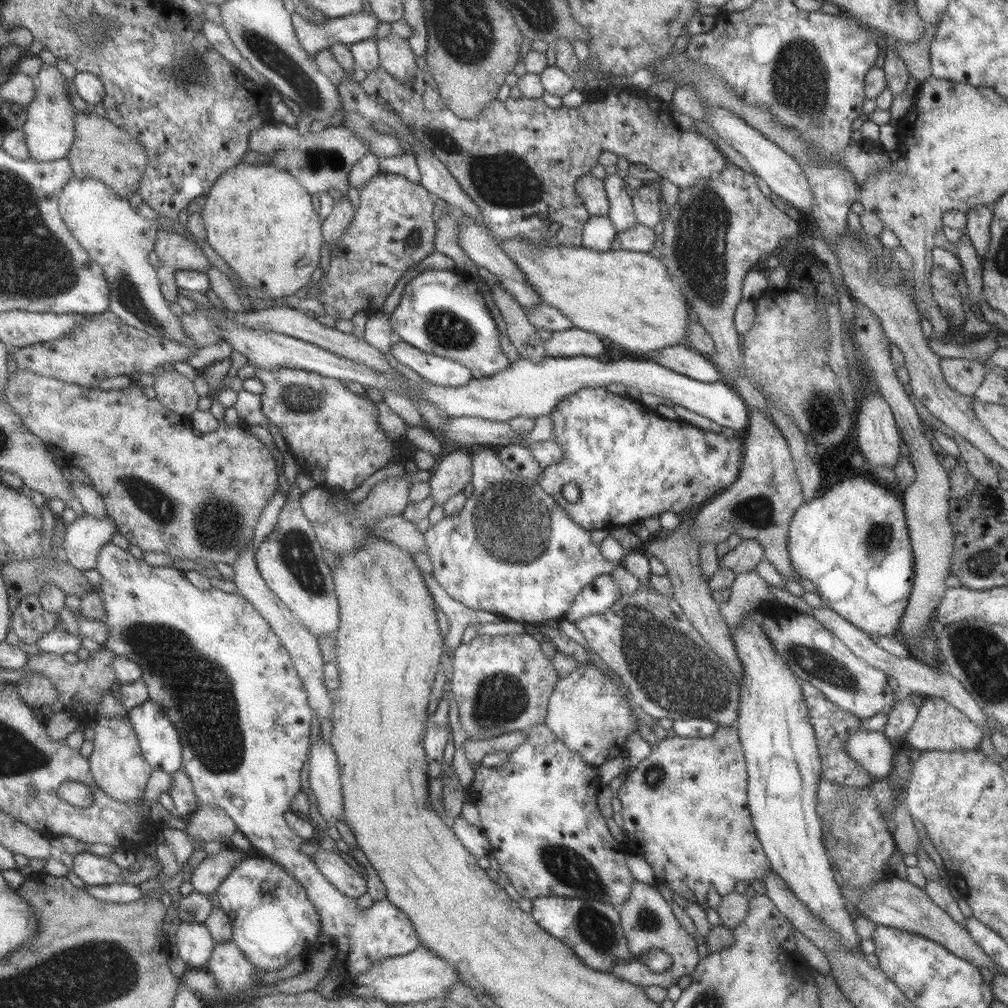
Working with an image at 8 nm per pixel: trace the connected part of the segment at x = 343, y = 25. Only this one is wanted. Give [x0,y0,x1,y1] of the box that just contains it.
[290,9,379,57]

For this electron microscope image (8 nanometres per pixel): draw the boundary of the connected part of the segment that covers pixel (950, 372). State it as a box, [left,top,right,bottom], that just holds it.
[939,358,988,396]

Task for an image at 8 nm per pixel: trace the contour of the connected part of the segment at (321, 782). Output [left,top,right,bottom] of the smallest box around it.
[308,736,343,826]

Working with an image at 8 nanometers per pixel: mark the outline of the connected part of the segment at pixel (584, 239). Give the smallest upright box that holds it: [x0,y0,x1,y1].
[579,216,617,252]

